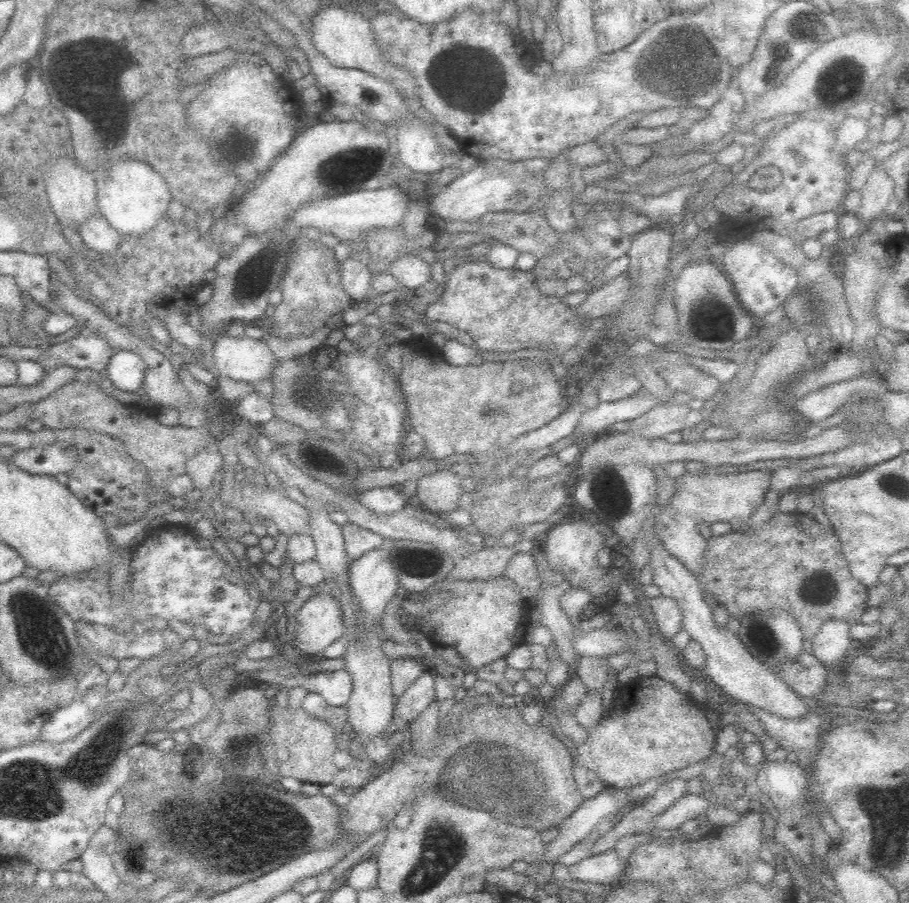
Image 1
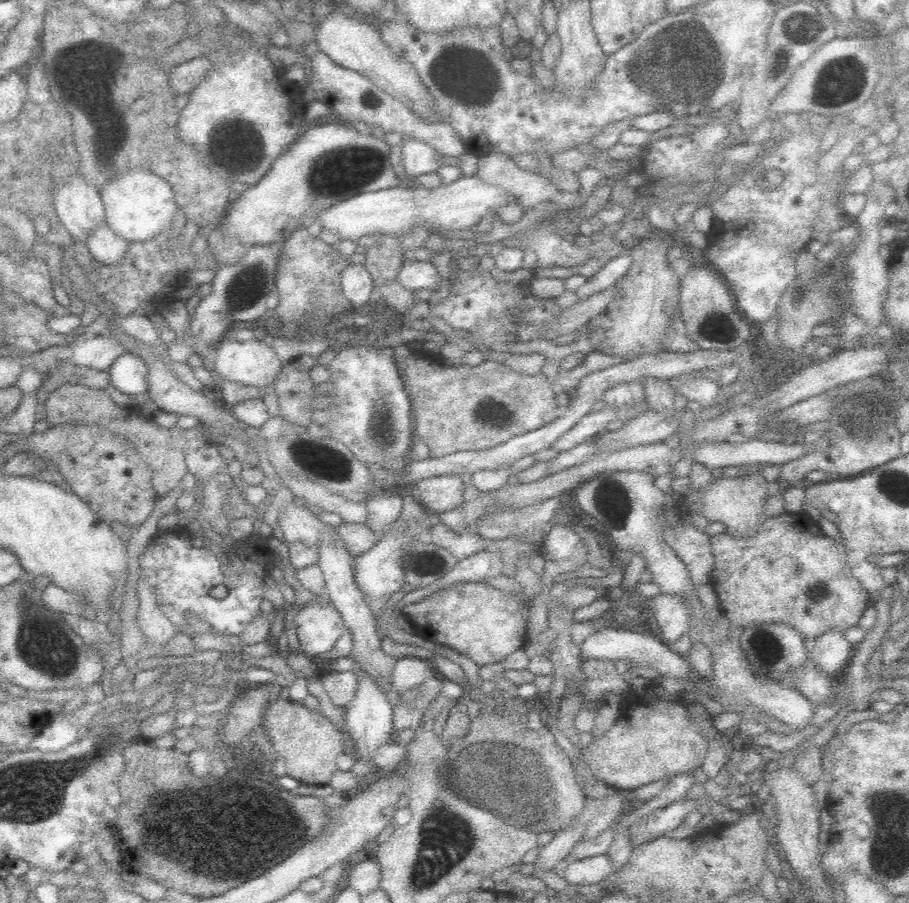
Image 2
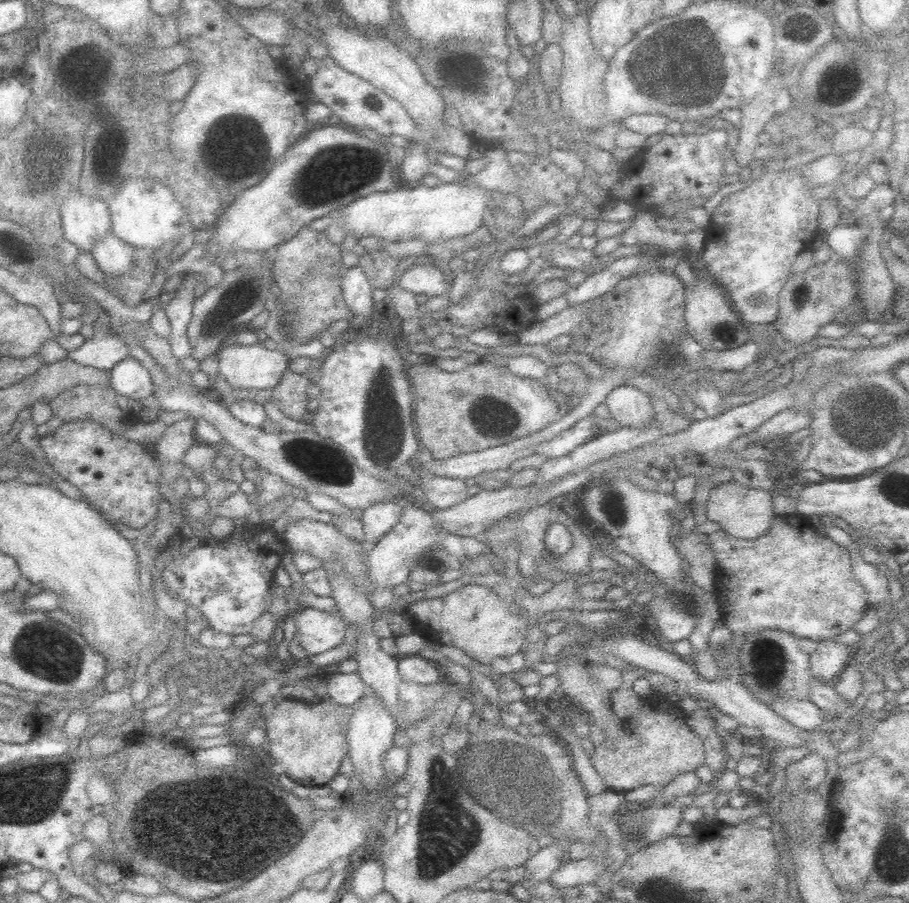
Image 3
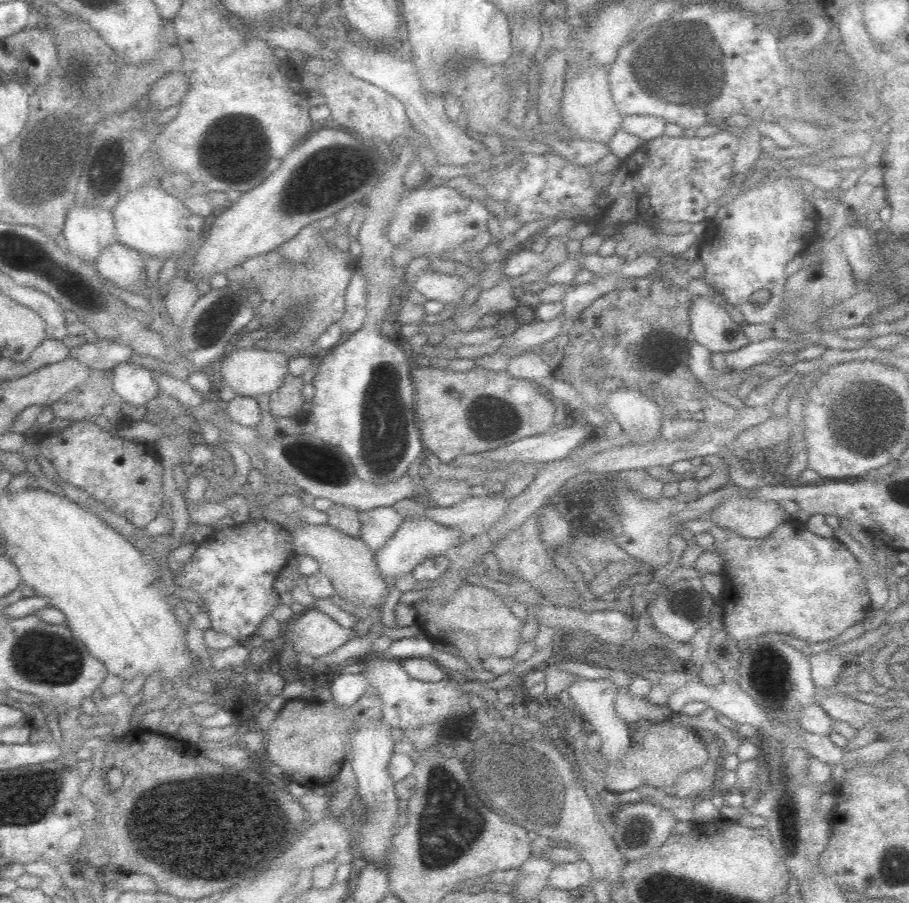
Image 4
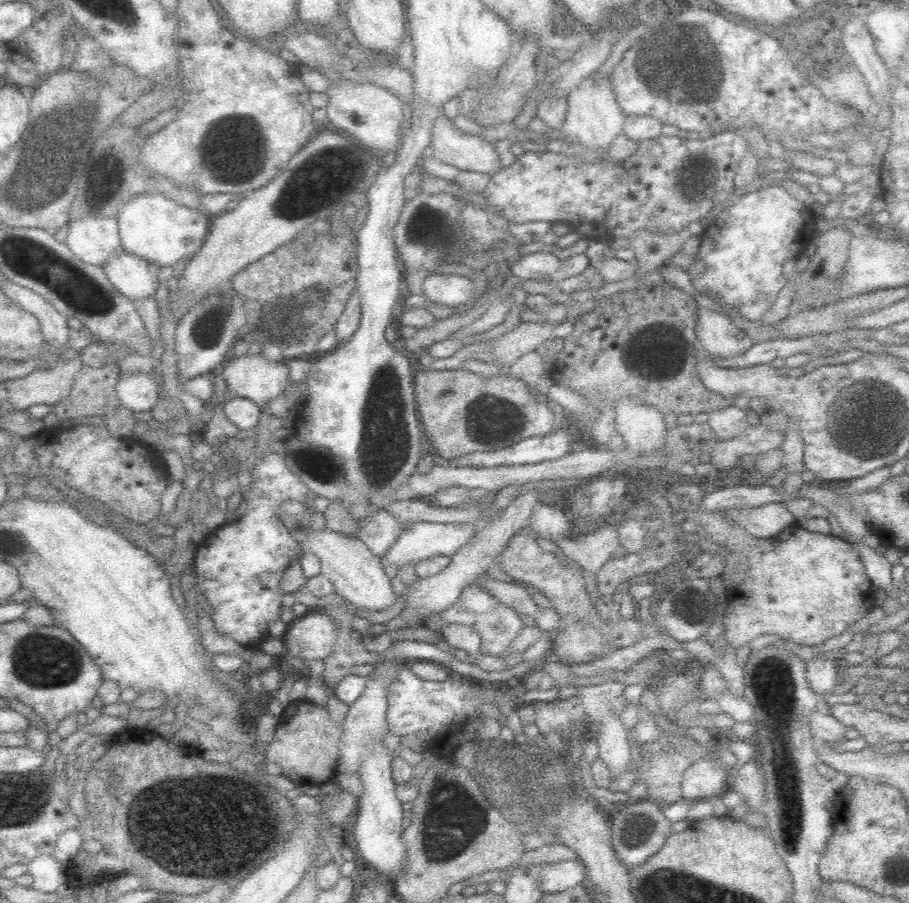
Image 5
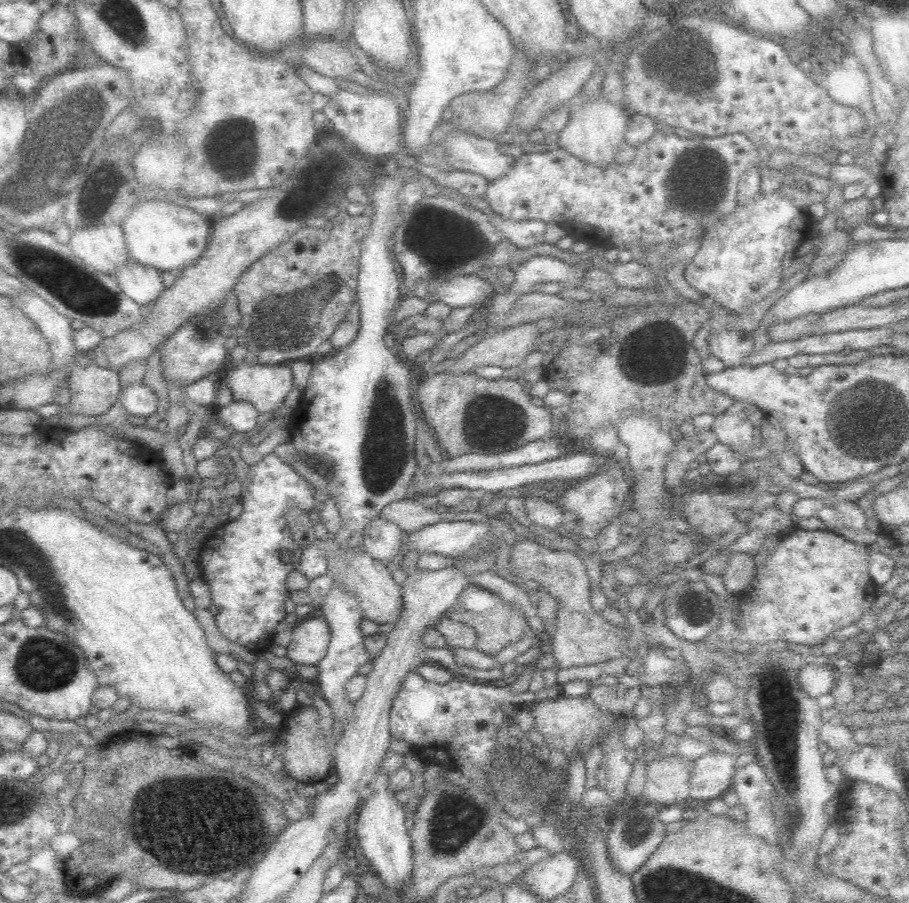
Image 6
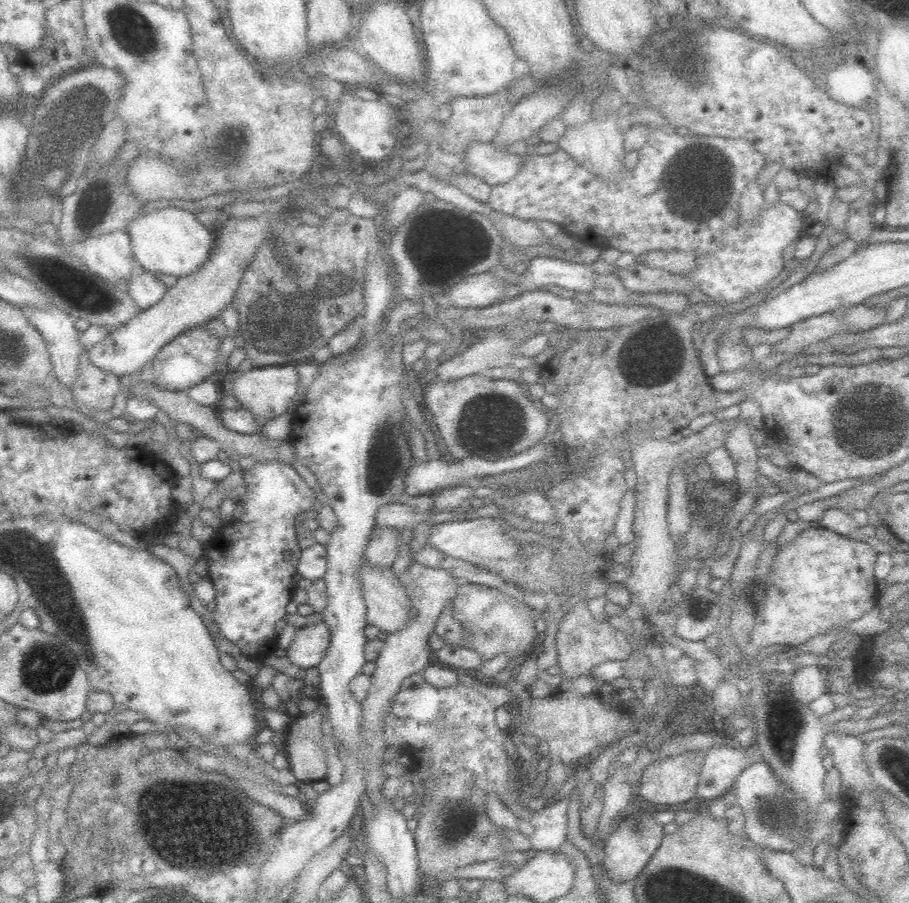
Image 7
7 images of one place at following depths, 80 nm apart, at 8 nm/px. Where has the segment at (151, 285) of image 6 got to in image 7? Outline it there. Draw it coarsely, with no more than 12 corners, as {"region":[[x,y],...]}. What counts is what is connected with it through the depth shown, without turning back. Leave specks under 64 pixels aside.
{"region":[[134,274],[126,286],[140,311],[169,290],[154,274]]}

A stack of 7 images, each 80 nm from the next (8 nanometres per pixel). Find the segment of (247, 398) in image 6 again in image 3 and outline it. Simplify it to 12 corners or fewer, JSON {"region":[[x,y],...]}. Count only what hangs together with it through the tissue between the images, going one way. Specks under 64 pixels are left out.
{"region":[[280,345],[225,346],[216,376],[231,388],[273,389],[290,356]]}

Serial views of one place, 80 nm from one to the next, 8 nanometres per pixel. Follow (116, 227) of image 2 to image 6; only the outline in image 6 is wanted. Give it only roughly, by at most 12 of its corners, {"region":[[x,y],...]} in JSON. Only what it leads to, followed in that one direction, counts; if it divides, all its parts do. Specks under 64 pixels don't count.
{"region":[[146,200],[122,222],[128,256],[194,264],[210,242],[196,210]]}

